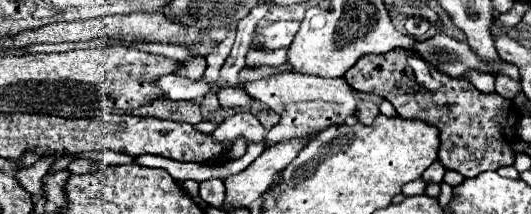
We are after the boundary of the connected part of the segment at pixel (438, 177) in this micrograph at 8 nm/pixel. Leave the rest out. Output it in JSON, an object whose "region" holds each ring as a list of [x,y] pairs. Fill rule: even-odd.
{"region":[[[433,162],[425,172],[423,172],[423,176],[421,176],[421,180],[423,182],[441,182],[443,180],[443,174],[445,174],[445,168],[443,168],[443,164],[441,162]]]}

